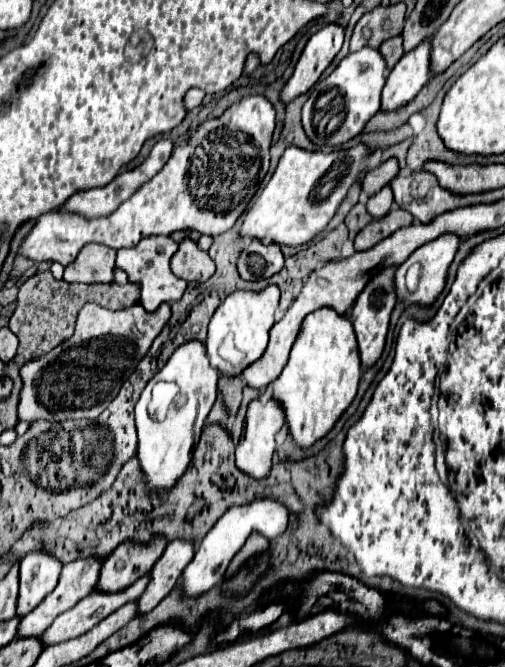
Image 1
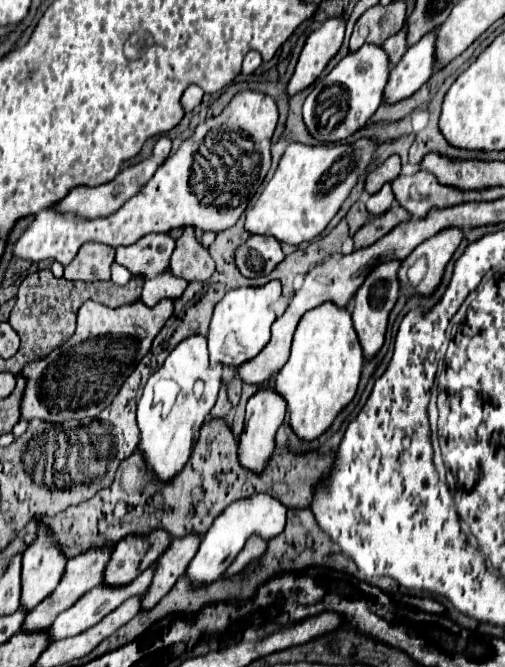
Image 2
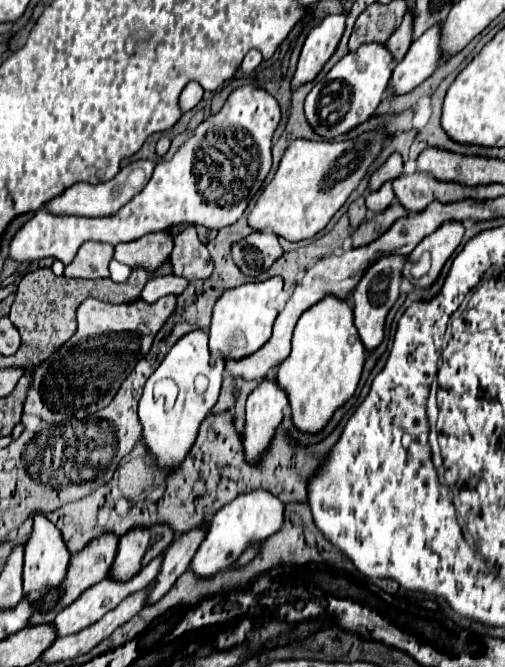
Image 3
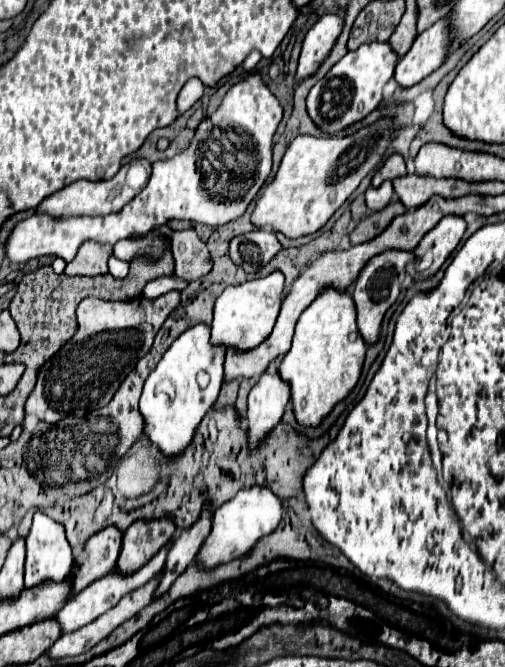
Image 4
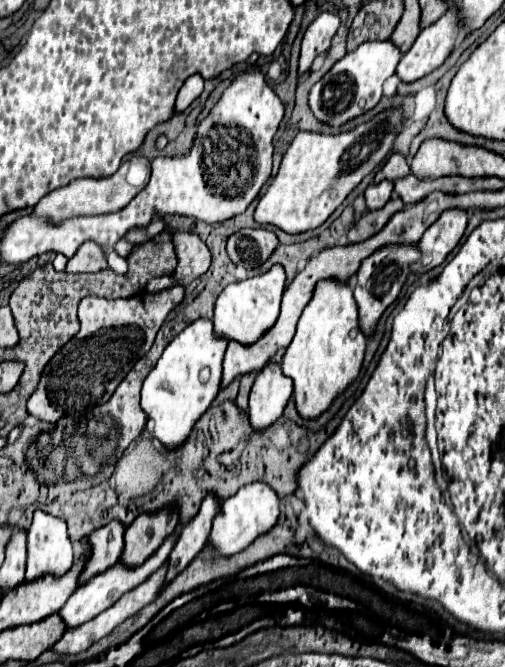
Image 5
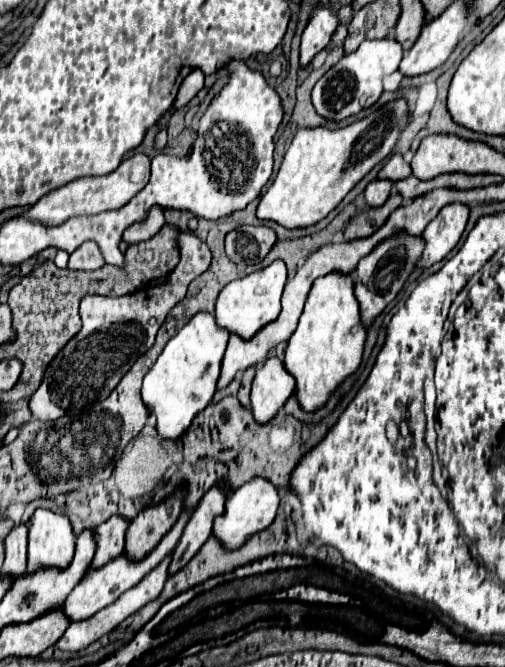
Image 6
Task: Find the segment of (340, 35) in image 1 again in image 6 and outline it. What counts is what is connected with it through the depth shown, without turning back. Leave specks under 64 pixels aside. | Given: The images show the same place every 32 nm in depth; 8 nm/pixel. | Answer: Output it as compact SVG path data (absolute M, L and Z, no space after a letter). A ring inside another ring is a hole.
M318 6L301 36L299 63L302 68L306 68L312 62L312 58L328 46L336 28L338 28L338 16Z

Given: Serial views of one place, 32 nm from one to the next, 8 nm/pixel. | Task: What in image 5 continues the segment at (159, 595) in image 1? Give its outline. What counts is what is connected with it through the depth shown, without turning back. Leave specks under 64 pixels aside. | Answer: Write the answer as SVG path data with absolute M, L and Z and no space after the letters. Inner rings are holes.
M210 494L202 502L200 512L192 520L192 524L186 524L182 528L182 534L178 536L178 540L176 540L170 556L168 556L168 572L166 572L164 586L170 584L170 580L176 578L202 552L202 548L204 548L204 544L208 540L210 528L212 528L212 518L216 516L218 510L220 510L220 504Z

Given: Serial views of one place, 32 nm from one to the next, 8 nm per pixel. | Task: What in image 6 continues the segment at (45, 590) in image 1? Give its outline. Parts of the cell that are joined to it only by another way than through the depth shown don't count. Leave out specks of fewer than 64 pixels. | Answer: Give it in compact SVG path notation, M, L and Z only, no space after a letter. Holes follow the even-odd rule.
M38 508L28 530L28 574L36 568L68 568L74 556L74 534L66 516Z

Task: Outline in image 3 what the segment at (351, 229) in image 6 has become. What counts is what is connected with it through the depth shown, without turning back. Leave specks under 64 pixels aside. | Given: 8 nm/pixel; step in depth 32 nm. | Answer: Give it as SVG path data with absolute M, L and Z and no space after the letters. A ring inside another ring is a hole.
M392 204L390 208L386 208L384 212L376 214L374 218L366 220L364 224L360 224L358 230L352 232L352 242L354 246L364 246L364 244L370 244L372 240L376 240L378 236L382 236L396 220L408 216L408 210L400 204Z

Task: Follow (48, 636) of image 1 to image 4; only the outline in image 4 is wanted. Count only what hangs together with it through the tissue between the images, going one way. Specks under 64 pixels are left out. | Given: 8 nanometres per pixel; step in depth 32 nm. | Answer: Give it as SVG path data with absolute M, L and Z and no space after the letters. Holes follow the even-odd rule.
M168 544L166 548L162 548L144 568L140 568L140 572L134 572L132 576L120 576L120 574L114 570L114 572L110 572L108 576L104 576L104 578L92 582L88 588L84 588L84 590L82 590L78 596L74 596L72 600L68 600L68 602L64 604L64 608L56 614L56 620L58 620L58 624L60 624L62 634L70 634L70 632L74 632L74 630L78 630L78 628L90 624L92 620L96 620L98 616L102 616L104 612L108 612L110 608L114 608L114 604L120 602L122 596L126 596L128 592L134 592L136 588L142 588L142 584L146 584L146 582L152 580L156 574L160 574L160 568L164 566L168 548L170 548L170 544Z

